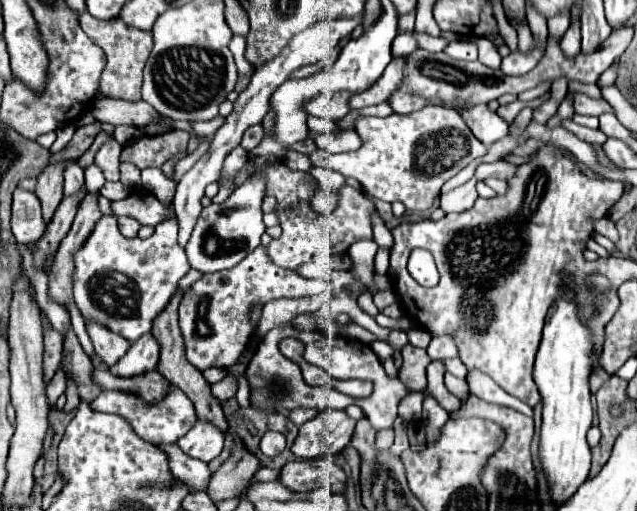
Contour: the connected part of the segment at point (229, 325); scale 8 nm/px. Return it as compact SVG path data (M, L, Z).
M263 244L257 246L253 254L237 264L237 268L203 276L183 294L179 304L179 326L185 340L187 360L199 370L211 366L229 368L237 362L249 340L249 308L253 304L265 304L273 298L299 298L307 294L313 292L309 290L309 282L303 276L299 276L295 270L273 266L267 248Z

